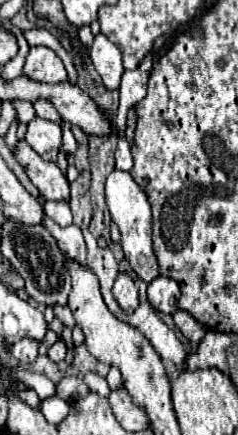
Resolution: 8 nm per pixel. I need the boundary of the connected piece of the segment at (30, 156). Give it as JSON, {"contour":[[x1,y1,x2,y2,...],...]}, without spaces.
{"contour":[[26,141,18,143,16,159,26,169,30,181,38,187,46,201,70,203,70,183,56,163,44,161]]}

